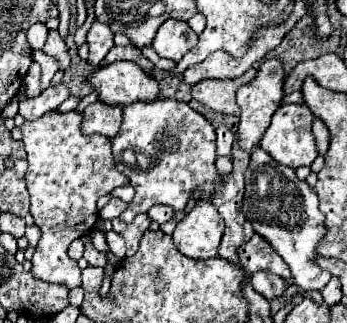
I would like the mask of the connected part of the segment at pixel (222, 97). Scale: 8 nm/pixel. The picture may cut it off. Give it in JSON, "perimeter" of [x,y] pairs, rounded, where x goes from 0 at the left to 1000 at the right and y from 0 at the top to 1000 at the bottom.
{"perimeter":[[[735,214],[706,220],[695,238],[683,245],[597,245],[597,251],[573,251],[568,263],[550,269],[550,288],[568,313],[579,313],[585,325],[631,344],[631,350],[654,350],[654,356],[689,356],[689,325],[677,319],[677,276],[712,263],[729,251],[729,238],[741,232]]]}

